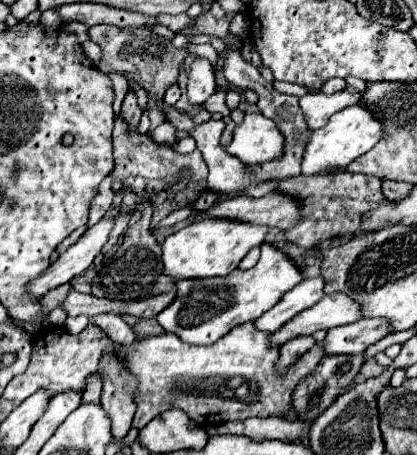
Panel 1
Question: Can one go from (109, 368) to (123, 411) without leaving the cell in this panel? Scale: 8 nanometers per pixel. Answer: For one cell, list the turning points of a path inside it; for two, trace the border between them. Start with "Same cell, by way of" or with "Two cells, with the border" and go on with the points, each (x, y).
Same cell, by way of (124, 404)

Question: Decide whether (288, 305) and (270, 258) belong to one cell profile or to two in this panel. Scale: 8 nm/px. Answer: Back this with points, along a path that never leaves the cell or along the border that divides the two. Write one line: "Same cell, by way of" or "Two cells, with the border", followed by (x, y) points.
Two cells, with the border (253, 322), (257, 317), (263, 316), (264, 312), (273, 308), (277, 301), (284, 297), (286, 292), (295, 288), (296, 284), (300, 284), (303, 279)

